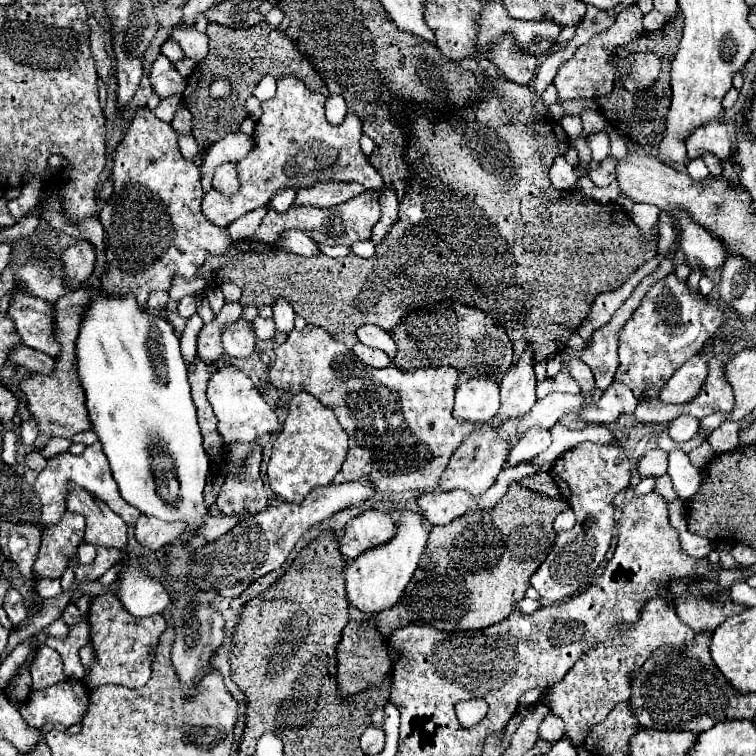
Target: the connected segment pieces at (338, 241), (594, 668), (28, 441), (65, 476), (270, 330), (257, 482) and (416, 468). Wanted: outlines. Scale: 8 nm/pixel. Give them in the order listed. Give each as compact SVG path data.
M366 191L364 195L358 195L344 205L336 205L332 209L318 209L318 207L298 207L292 205L286 213L278 213L274 209L268 209L266 217L262 219L262 225L256 229L254 237L264 243L274 243L274 239L284 229L300 229L304 231L316 245L352 245L356 241L370 239L372 227L380 219L380 205L378 205L378 191Z
M650 599L642 613L640 613L640 619L638 623L632 627L632 631L626 635L624 631L624 637L618 637L614 641L608 641L608 643L600 643L600 645L594 645L588 655L584 655L582 659L578 659L574 663L574 667L564 675L564 679L560 679L560 683L554 683L548 691L548 707L550 707L550 713L554 713L556 717L560 717L564 721L564 727L566 727L566 733L564 737L572 741L572 745L582 745L584 739L586 739L586 733L590 731L592 725L600 723L602 719L606 719L606 715L614 709L614 705L618 705L620 701L628 701L630 695L632 695L632 675L636 669L640 669L644 665L644 661L658 649L658 647L674 647L674 645L686 645L690 643L692 639L696 637L696 633L686 627L678 617L676 617L676 611L674 607L664 601L664 599Z
M28 419L22 423L20 427L20 437L22 437L22 443L24 445L34 445L36 437L38 437L38 429L36 429L36 423L34 419Z
M94 443L90 447L84 449L82 455L72 455L72 453L62 453L58 457L48 459L46 467L38 473L36 483L34 483L34 491L38 495L38 499L42 501L42 525L48 527L52 523L58 523L66 511L66 493L70 485L80 485L82 489L90 491L94 497L98 497L100 501L104 501L116 515L120 515L128 525L136 523L136 519L140 517L140 511L136 511L134 507L128 507L128 503L124 503L124 499L120 499L120 491L116 487L116 481L112 479L112 471L108 467L108 459L104 459L104 451L100 447L100 443Z
M256 317L254 319L254 331L258 335L258 339L272 339L274 337L274 321L272 319L262 319L262 317Z
M254 447L254 453L244 465L230 469L226 483L216 499L216 509L226 515L234 513L258 513L268 505L268 493L260 477L262 449Z
M306 325L302 331L294 329L274 353L276 361L268 373L270 383L290 393L306 391L314 395L336 413L342 429L348 433L348 455L342 465L344 481L354 481L362 475L368 475L372 477L378 491L402 493L408 489L436 489L450 455L474 429L484 425L456 423L456 417L452 415L452 403L456 393L448 393L448 387L428 387L428 371L440 365L404 371L392 363L384 369L374 369L358 361L356 355L344 343L334 341L322 327L316 325Z

